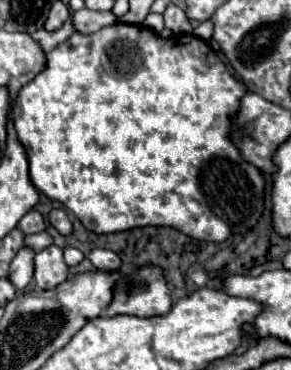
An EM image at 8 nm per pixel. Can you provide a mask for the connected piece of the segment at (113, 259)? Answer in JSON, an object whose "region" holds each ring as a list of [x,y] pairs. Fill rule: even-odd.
{"region":[[[95,248],[95,250],[91,250],[91,254],[87,258],[101,272],[117,272],[121,268],[121,258],[115,252],[111,252],[111,250]]]}

